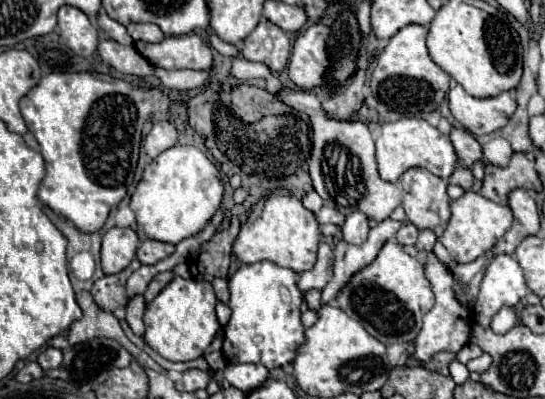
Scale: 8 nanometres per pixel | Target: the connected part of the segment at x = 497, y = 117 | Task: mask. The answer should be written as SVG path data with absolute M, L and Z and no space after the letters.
M453 84L449 90L449 108L455 120L477 136L503 128L517 110L517 102L509 92L501 92L493 98L475 98L469 96L463 86Z

